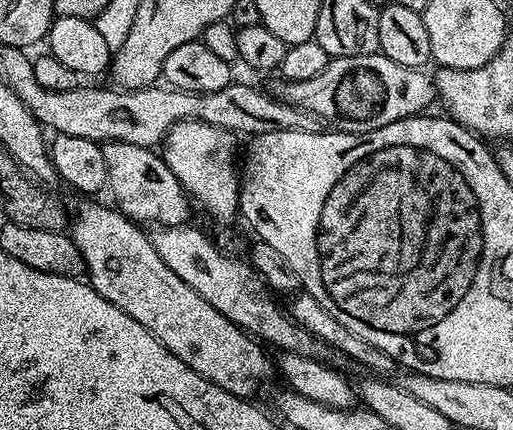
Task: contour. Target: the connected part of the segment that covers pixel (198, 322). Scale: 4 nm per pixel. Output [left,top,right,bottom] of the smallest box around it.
[69,200,273,399]

